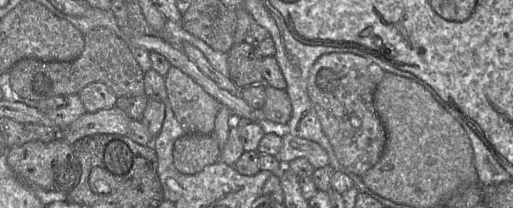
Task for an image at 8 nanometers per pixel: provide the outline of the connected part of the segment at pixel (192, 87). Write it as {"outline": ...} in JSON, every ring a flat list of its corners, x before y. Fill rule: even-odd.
{"outline":[[171,66,165,76,171,109,187,134,210,135,221,104,190,76]]}

